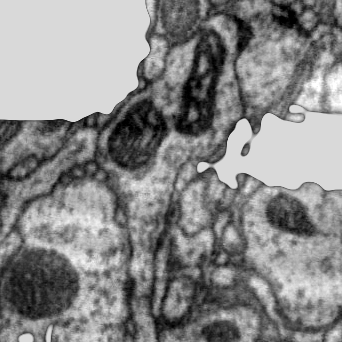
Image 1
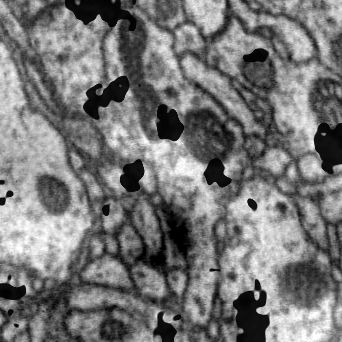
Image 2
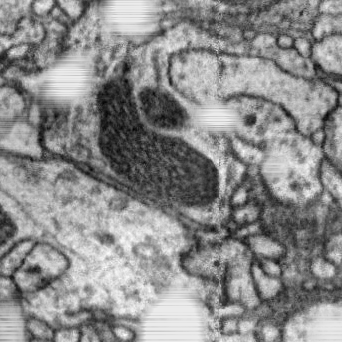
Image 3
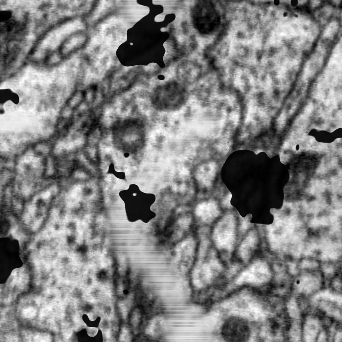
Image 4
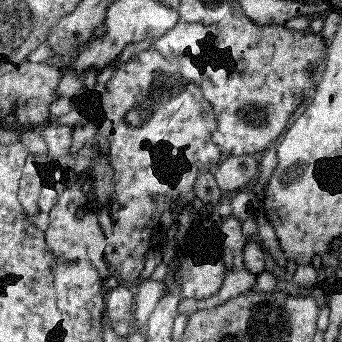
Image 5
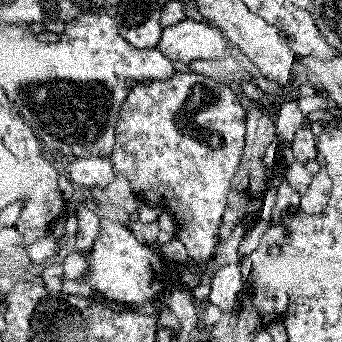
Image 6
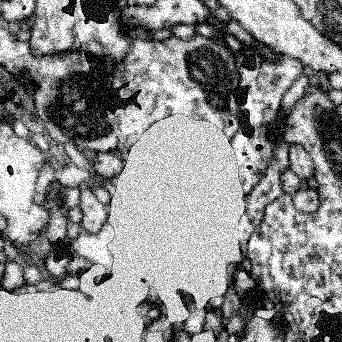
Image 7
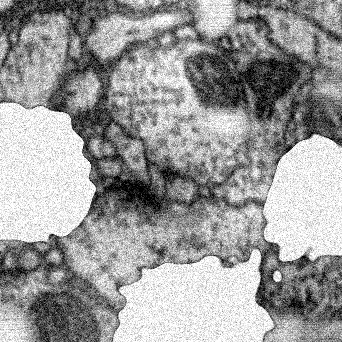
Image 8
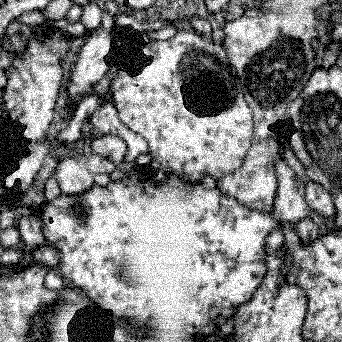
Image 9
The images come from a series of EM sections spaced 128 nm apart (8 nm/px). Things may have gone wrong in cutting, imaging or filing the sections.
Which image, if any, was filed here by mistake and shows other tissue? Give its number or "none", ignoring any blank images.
3

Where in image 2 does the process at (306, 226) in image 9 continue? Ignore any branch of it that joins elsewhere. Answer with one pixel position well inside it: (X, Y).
(311, 170)

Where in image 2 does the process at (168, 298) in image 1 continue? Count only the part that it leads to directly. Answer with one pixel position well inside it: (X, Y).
(149, 281)

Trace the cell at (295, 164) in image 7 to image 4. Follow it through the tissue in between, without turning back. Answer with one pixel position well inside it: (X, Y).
(73, 140)

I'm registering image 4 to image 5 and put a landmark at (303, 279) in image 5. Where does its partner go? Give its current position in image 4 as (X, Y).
(310, 266)

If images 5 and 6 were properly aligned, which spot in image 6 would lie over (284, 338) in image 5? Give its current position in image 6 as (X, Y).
(46, 341)

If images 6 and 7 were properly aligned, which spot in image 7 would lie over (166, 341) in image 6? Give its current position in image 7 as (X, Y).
(176, 336)

